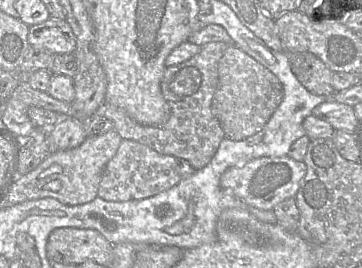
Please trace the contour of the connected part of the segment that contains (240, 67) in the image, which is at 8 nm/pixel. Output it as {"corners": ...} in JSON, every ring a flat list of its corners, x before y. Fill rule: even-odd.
{"corners":[[228,45,218,65,218,87,213,97,212,111,220,122,225,137,245,140,260,132,283,99,279,79,254,58,234,45]]}

